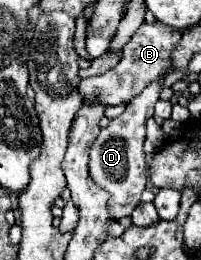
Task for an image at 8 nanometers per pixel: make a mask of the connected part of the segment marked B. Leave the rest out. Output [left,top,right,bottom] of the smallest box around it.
[79,22,181,106]

